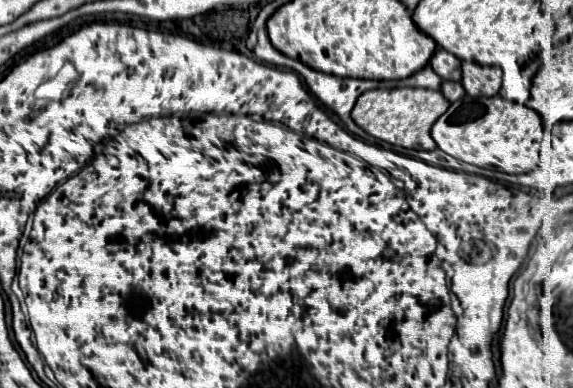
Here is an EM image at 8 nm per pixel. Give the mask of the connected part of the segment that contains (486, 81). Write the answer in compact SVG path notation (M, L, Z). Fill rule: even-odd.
M462 62L462 86L468 96L498 96L502 88L502 70L496 66Z

